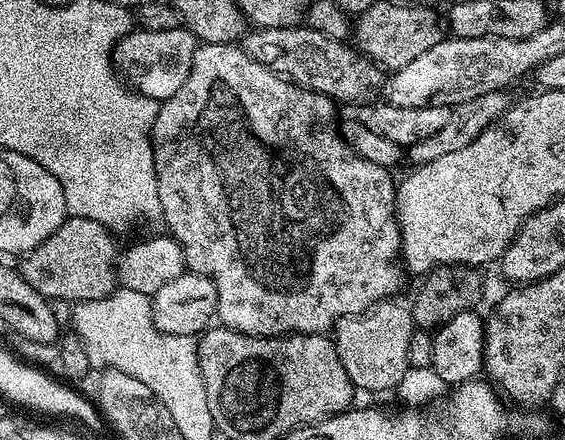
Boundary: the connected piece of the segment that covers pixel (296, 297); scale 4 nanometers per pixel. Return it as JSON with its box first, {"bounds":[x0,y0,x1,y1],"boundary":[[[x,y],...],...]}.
{"bounds":[153,43,402,335],"boundary":[[[201,43],[197,48],[195,57],[191,61],[191,73],[187,73],[187,81],[179,85],[179,89],[170,99],[164,100],[157,108],[157,120],[153,126],[153,160],[155,161],[155,177],[157,178],[157,188],[159,189],[159,205],[161,206],[160,218],[165,219],[168,234],[173,236],[173,240],[183,249],[185,266],[190,272],[198,275],[205,275],[213,282],[217,290],[217,314],[220,326],[230,327],[232,331],[238,331],[244,335],[319,335],[332,332],[340,319],[346,319],[349,315],[362,315],[370,307],[377,303],[383,303],[394,298],[393,295],[401,287],[402,264],[399,262],[401,255],[401,230],[397,224],[397,189],[395,179],[392,179],[390,168],[375,165],[375,161],[367,161],[359,157],[353,148],[345,142],[339,134],[338,128],[325,127],[333,119],[334,100],[328,95],[321,95],[317,91],[309,91],[305,87],[298,87],[296,83],[291,83],[284,79],[282,75],[277,75],[271,69],[259,65],[246,53],[237,43]]]}

